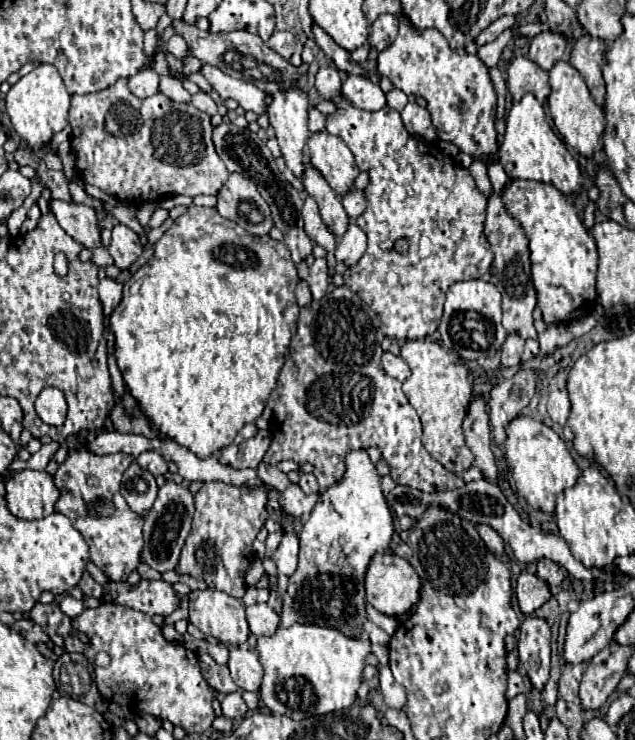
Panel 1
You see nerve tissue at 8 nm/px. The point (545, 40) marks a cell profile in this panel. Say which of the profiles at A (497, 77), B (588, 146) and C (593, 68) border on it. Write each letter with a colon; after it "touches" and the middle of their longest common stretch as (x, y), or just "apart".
A: apart
B: touches (556, 62)
C: touches (568, 50)

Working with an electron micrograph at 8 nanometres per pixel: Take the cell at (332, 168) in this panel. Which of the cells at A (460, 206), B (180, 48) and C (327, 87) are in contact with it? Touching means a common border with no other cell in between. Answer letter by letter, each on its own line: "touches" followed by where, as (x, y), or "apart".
A: touches (347, 148)
B: apart
C: apart

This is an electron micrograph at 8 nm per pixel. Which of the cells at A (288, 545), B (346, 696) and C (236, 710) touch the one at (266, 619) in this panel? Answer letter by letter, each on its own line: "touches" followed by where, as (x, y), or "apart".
A: apart
B: touches (268, 636)
C: apart

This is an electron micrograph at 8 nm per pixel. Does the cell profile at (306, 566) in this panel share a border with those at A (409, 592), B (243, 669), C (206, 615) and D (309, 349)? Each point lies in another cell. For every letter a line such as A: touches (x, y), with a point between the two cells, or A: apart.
A: touches (365, 573)
B: apart
C: apart
D: touches (344, 467)

